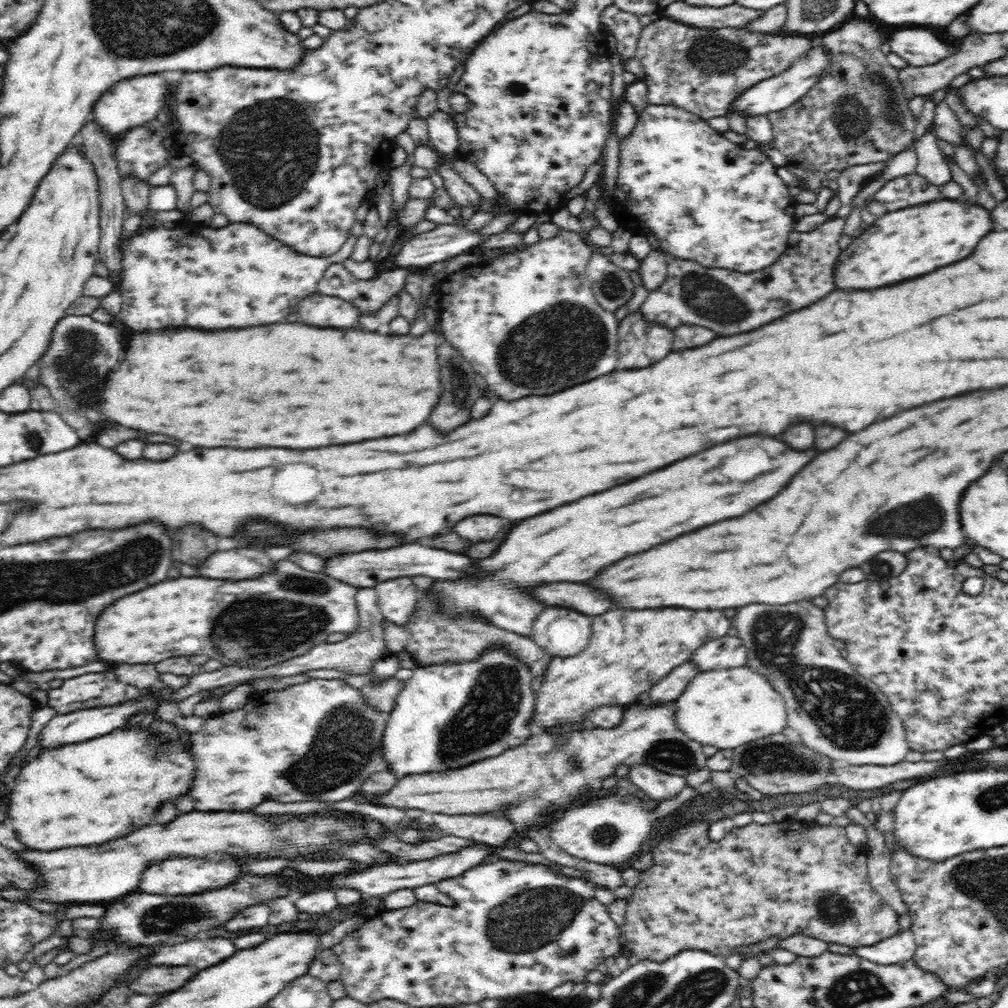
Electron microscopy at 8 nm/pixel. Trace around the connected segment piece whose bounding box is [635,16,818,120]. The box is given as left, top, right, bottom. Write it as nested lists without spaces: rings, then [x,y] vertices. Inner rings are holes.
[[[662,16],[657,21],[650,23],[648,26],[641,30],[640,40],[638,40],[638,48],[636,48],[636,56],[644,68],[645,78],[644,81],[647,86],[648,96],[647,99],[650,101],[650,105],[671,105],[679,107],[680,109],[691,112],[691,114],[697,115],[699,118],[708,120],[714,117],[724,117],[728,114],[729,107],[732,105],[732,101],[747,88],[762,82],[767,78],[774,78],[778,74],[786,72],[788,68],[792,68],[802,56],[806,56],[810,50],[817,48],[818,39],[802,34],[794,33],[782,33],[782,32],[756,32],[748,27],[736,28],[736,27],[696,27],[694,25],[688,25],[674,19],[669,19],[666,16]]]

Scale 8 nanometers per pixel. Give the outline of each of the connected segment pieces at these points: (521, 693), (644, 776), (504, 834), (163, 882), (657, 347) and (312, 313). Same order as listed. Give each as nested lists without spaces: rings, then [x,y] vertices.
[[[494,643],[490,645],[488,650],[484,650],[476,660],[472,662],[442,662],[434,666],[417,666],[413,670],[413,675],[405,682],[404,688],[400,691],[396,698],[394,708],[388,714],[389,719],[385,726],[384,736],[382,736],[382,744],[384,744],[384,754],[386,760],[392,766],[392,772],[404,776],[404,774],[420,774],[420,772],[438,772],[438,770],[446,770],[446,768],[460,768],[484,758],[498,756],[506,750],[524,744],[524,741],[530,736],[534,730],[531,728],[530,717],[533,713],[535,703],[534,680],[532,678],[531,667],[526,662],[520,662],[519,657],[509,652],[509,648],[502,643]]]
[[[630,766],[630,769],[629,779],[645,792],[645,796],[657,803],[674,800],[687,786],[685,777],[680,775],[668,774],[649,766]]]
[[[434,814],[432,818],[434,836],[460,836],[489,846],[506,846],[508,840],[517,834],[513,824],[503,816],[446,816],[446,814]]]
[[[170,858],[164,862],[158,862],[156,866],[150,866],[148,870],[142,872],[140,878],[140,891],[153,894],[200,894],[210,888],[220,888],[228,882],[234,882],[240,876],[240,868],[236,868],[232,862],[224,860],[196,860],[196,858]]]
[[[642,309],[628,313],[617,328],[618,370],[652,366],[672,352],[674,331],[644,317]]]
[[[314,294],[300,302],[300,320],[304,324],[314,324],[322,328],[356,328],[366,330],[360,324],[360,310],[354,304],[334,298],[334,296],[322,296]]]

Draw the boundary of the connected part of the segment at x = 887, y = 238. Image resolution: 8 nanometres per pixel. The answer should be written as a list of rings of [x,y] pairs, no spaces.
[[[948,198],[898,212],[888,211],[875,222],[854,239],[850,248],[841,250],[840,264],[836,266],[838,288],[880,288],[930,274],[936,268],[968,258],[982,238],[994,232],[990,210],[974,202]]]

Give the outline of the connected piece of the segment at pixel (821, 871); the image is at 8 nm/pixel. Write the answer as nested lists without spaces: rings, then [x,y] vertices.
[[[792,819],[784,823],[752,822],[742,828],[735,826],[718,842],[707,837],[708,828],[704,823],[688,825],[675,837],[671,837],[671,829],[658,832],[662,839],[668,840],[655,848],[654,865],[640,873],[640,883],[628,898],[625,923],[620,926],[625,946],[635,959],[662,962],[690,949],[707,950],[725,958],[744,946],[798,933],[858,949],[899,932],[899,914],[870,884],[865,847],[852,844],[845,827]]]

